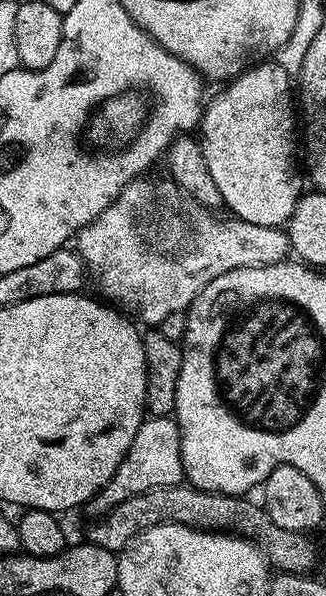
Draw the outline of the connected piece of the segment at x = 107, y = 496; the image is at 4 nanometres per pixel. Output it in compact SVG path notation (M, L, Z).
M169 415L147 417L143 419L140 429L136 429L136 441L132 441L124 461L120 461L120 469L116 469L112 481L108 481L108 485L104 485L104 489L100 489L100 493L86 504L85 514L101 517L120 505L120 501L128 501L128 497L148 493L148 489L176 485L183 479L178 420Z

